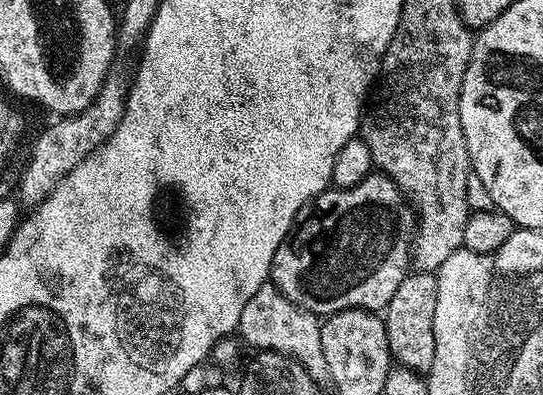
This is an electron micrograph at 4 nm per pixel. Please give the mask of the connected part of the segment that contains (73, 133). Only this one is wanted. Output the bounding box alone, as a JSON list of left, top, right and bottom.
[17,74,128,206]

